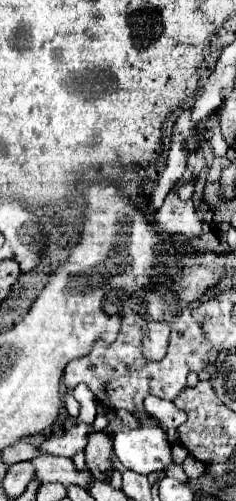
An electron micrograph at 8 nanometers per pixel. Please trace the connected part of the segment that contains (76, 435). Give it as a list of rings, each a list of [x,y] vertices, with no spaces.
[[[80,424],[80,426],[72,426],[70,430],[66,430],[62,436],[50,436],[40,444],[40,450],[48,450],[54,452],[58,456],[66,456],[66,458],[74,458],[76,452],[84,450],[86,446],[86,438],[88,438],[88,424]]]

